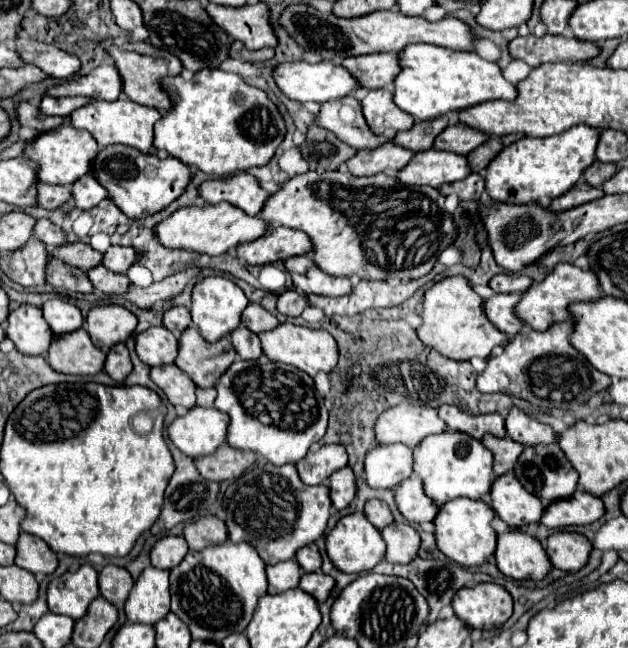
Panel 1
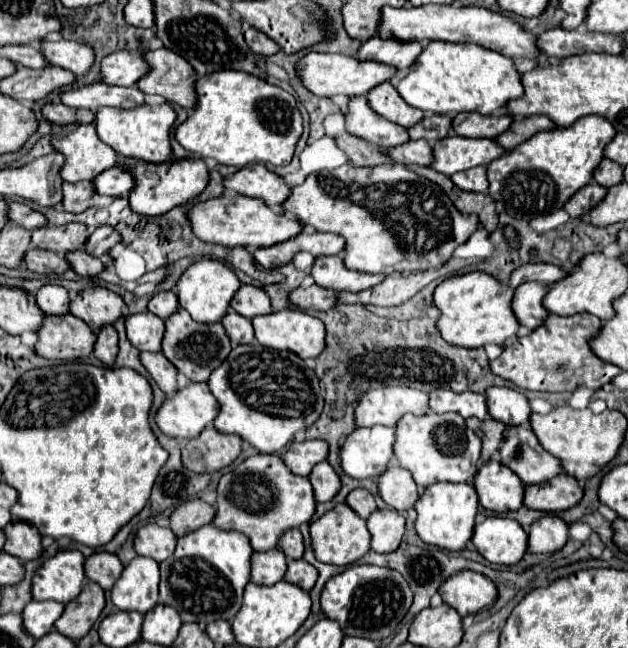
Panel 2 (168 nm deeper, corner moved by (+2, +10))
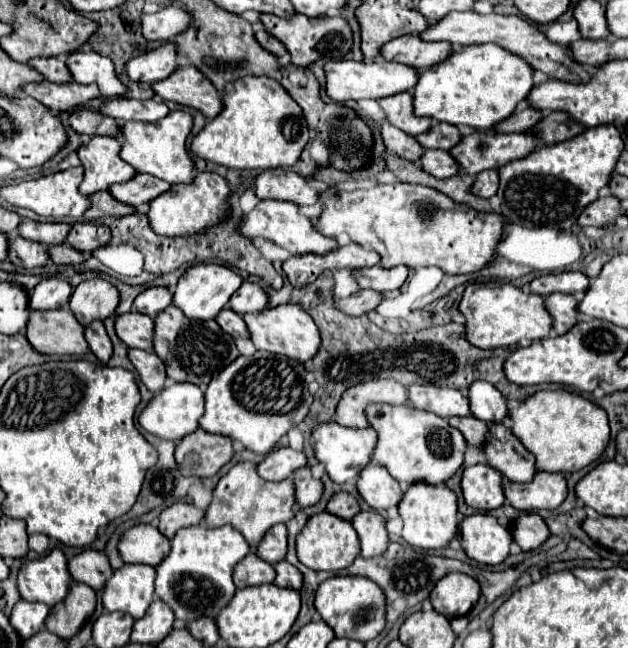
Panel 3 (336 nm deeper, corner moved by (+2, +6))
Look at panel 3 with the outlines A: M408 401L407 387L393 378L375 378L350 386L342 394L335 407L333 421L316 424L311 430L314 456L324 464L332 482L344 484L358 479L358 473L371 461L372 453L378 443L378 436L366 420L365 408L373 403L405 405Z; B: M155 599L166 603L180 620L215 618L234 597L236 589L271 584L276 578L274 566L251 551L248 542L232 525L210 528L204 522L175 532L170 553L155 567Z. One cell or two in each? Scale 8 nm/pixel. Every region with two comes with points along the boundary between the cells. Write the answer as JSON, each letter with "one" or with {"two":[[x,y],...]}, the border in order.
{"A":{"two":[[333,421],[348,427],[368,427]]},"B":{"two":[[250,550],[234,567],[232,580],[237,588]]}}

